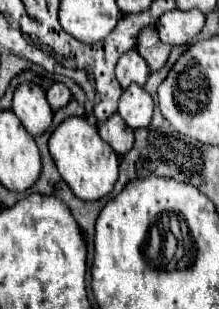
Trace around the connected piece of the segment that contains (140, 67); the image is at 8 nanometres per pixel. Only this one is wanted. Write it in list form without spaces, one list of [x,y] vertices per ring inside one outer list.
[[[136,48],[124,52],[116,64],[116,80],[122,88],[136,82],[138,86],[146,84],[146,78],[150,74],[150,68],[146,66],[146,60],[138,54]]]

